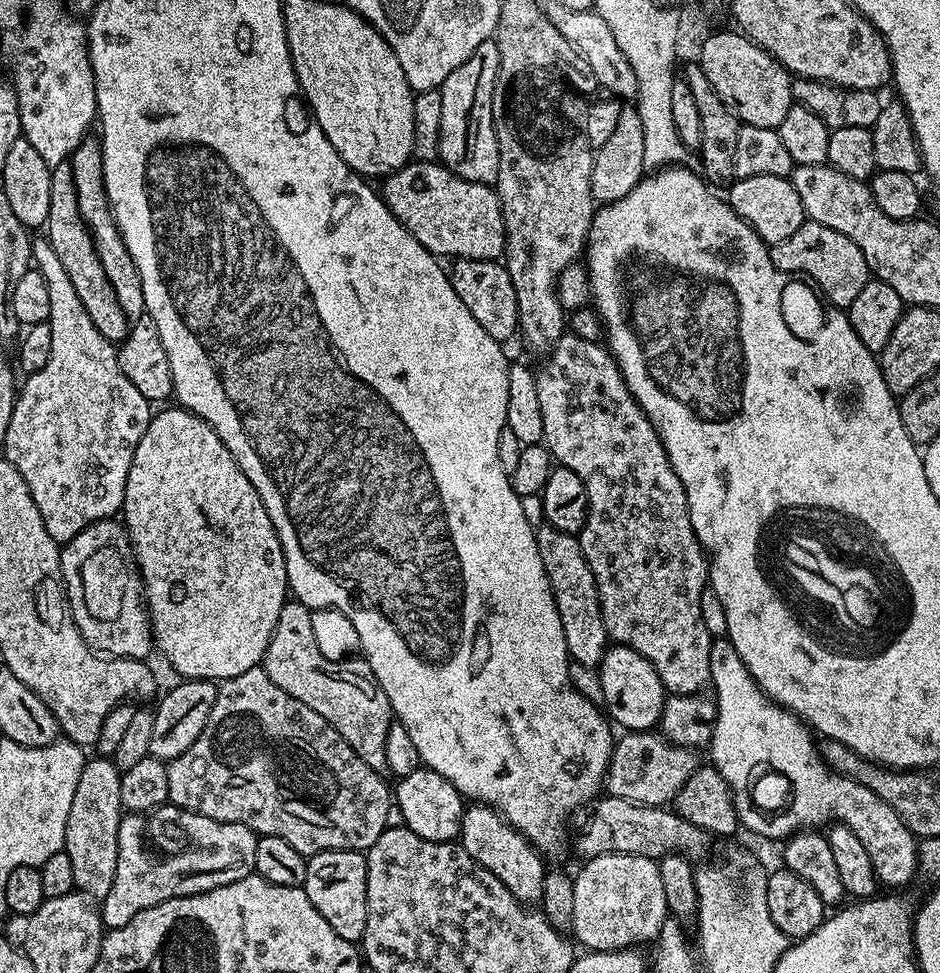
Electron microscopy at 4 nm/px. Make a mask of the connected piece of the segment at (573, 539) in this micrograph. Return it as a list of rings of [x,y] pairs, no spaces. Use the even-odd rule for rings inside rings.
[[[547,524],[537,529],[536,541],[543,569],[546,570],[547,580],[551,584],[551,592],[558,606],[569,657],[575,663],[577,661],[584,666],[597,667],[604,657],[609,639],[601,616],[600,599],[593,572],[582,554],[580,541],[573,533],[560,531]]]

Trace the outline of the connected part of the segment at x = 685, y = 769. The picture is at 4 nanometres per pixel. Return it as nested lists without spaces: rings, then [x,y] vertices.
[[[652,730],[647,732],[625,731],[623,735],[624,737],[621,740],[619,737],[615,741],[608,774],[604,778],[604,788],[607,795],[626,798],[635,804],[671,805],[675,801],[678,790],[682,790],[682,786],[686,786],[686,778],[690,778],[690,774],[694,774],[697,770],[697,753],[691,748],[683,748],[677,744],[671,744],[670,741]]]

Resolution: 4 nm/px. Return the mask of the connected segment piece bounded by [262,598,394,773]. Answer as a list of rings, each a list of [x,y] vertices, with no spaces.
[[[289,599],[278,614],[278,622],[272,631],[268,649],[262,661],[262,667],[274,682],[274,686],[286,690],[290,698],[306,702],[310,710],[322,714],[338,734],[376,772],[387,769],[386,738],[394,723],[394,713],[378,678],[370,670],[367,660],[353,658],[342,662],[330,662],[322,658],[318,645],[314,643],[314,630],[310,630],[310,618],[313,609],[299,600]]]

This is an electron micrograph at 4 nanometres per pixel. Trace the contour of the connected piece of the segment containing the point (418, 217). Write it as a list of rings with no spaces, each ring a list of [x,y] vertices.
[[[416,160],[383,177],[384,204],[404,229],[437,258],[495,260],[504,255],[504,215],[495,187],[470,182],[439,162]]]

